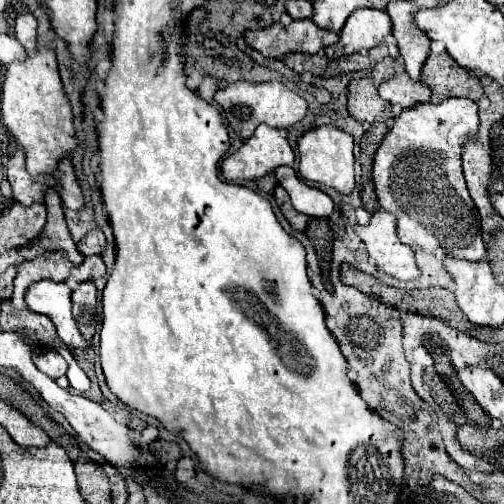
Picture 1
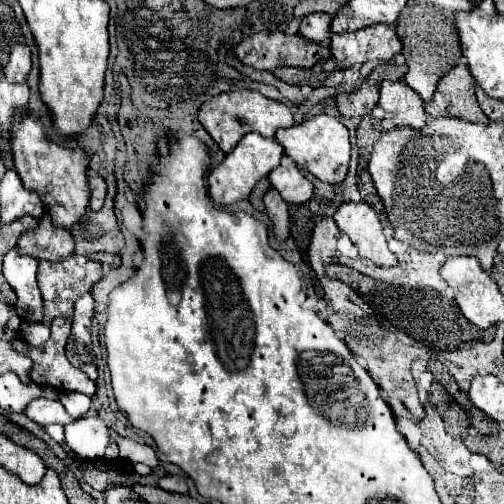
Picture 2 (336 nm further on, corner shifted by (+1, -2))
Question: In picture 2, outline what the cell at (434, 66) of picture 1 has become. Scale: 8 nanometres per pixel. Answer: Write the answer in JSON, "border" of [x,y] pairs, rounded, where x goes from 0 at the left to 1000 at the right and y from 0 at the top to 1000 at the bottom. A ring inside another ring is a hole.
{"border":[[[913,123],[869,167],[869,179],[853,202],[845,202],[845,226],[853,234],[913,234],[925,242],[968,242],[940,190],[940,159],[929,131]]]}

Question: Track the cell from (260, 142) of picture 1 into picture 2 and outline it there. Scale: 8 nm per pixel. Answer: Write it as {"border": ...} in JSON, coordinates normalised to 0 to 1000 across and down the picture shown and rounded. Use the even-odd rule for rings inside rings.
{"border":[[[508,262],[488,266],[468,286],[468,294],[456,306],[448,306],[448,313],[429,333],[417,337],[417,345],[413,345],[413,381],[417,381],[417,393],[429,405],[440,405],[440,409],[452,409],[452,405],[464,405],[472,397],[492,393],[496,381],[500,381],[500,373],[508,369],[508,361],[516,353],[532,349],[556,325],[560,306],[563,306],[563,298],[560,298],[560,290],[544,274],[520,274]]]}

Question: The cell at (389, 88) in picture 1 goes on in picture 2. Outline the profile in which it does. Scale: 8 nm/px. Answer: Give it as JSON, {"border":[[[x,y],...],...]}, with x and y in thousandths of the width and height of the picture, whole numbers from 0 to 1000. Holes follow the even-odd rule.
{"border":[[[758,163],[750,206],[766,222],[766,238],[782,250],[810,250],[817,258],[845,250],[841,202],[802,163]]]}

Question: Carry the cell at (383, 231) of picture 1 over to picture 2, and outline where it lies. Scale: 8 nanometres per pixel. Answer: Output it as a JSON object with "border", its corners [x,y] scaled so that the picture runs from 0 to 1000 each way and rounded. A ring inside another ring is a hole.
{"border":[[[683,401],[663,425],[663,440],[683,460],[718,512],[738,516],[746,528],[786,528],[786,508],[770,496],[758,444],[742,413],[726,401]]]}

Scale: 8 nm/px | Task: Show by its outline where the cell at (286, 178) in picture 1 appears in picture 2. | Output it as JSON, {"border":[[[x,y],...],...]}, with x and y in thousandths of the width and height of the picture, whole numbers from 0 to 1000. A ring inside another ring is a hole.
{"border":[[[563,310],[560,325],[532,345],[532,357],[571,405],[603,405],[619,389],[619,361],[571,310]]]}

